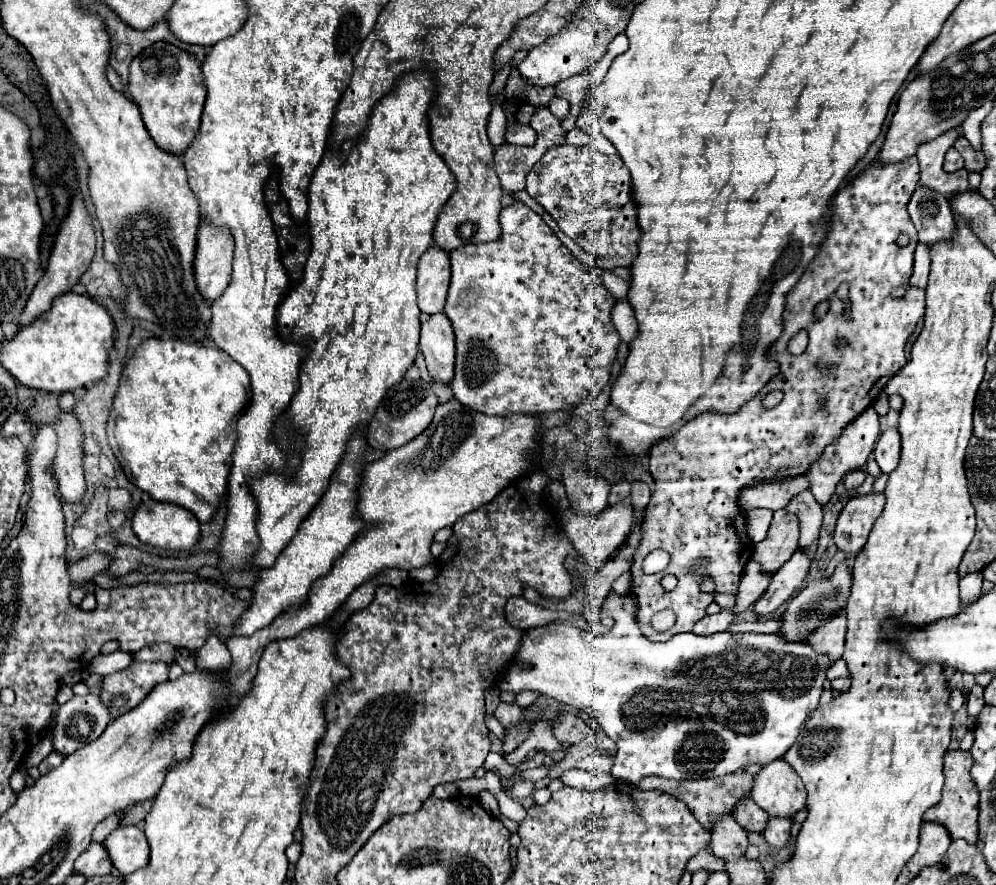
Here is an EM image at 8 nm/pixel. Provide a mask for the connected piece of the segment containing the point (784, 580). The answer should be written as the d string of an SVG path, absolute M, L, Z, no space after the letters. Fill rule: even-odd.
M796 549L792 559L788 559L788 563L784 563L784 567L780 567L780 571L772 575L768 589L754 603L754 611L760 615L766 615L776 611L784 601L788 601L808 577L810 563L812 559L808 557L808 551Z

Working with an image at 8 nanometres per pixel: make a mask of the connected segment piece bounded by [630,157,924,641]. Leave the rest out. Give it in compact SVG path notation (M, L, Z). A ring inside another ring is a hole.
M908 157L900 163L886 165L886 167L870 167L862 175L858 175L852 183L842 187L830 201L830 223L826 239L820 243L816 257L806 267L804 275L792 287L792 291L786 295L786 311L782 321L782 335L776 343L768 347L768 357L780 365L780 373L772 377L776 381L776 389L784 393L784 399L774 409L764 409L762 399L766 393L772 391L772 383L768 381L744 407L740 407L734 413L720 415L716 411L704 411L696 415L696 419L690 419L690 423L684 423L676 431L676 435L662 439L658 445L650 451L650 473L658 487L652 491L652 499L646 507L644 515L644 539L634 553L632 563L632 593L638 597L638 623L642 633L650 641L668 641L676 633L692 631L692 625L706 615L706 607L714 601L714 593L700 591L700 583L710 579L716 583L716 593L736 593L744 565L750 559L752 543L746 535L744 527L744 515L738 507L738 491L742 487L748 487L760 479L774 481L780 477L796 477L804 475L806 469L818 461L824 447L832 443L840 431L866 407L874 403L878 393L886 387L888 379L896 375L906 365L904 347L908 337L914 333L916 323L924 317L924 289L910 285L912 275L912 259L914 249L918 245L914 223L906 211L906 205L912 197L912 191L918 187L918 159ZM900 235L906 235L910 243L906 247L900 247L896 239ZM846 283L848 285L848 297L852 303L852 321L844 321L842 309L844 301L838 299L834 293L836 289ZM898 287L906 287L906 295L900 299L892 297L892 291ZM818 301L830 301L830 311L822 319L814 319L812 311ZM800 329L806 329L810 335L810 343L802 355L790 355L786 349L786 343L792 335L796 335ZM838 337L848 339L848 345L842 349L836 349L834 341ZM820 399L826 399L826 405L820 407ZM664 549L670 553L670 565L654 575L648 575L642 571L644 557L654 551ZM698 557L708 557L710 565L702 571L690 571L690 565ZM664 575L676 575L678 585L672 591L664 591L660 585L660 579ZM658 611L674 611L676 623L664 631L656 633L650 625L650 619Z

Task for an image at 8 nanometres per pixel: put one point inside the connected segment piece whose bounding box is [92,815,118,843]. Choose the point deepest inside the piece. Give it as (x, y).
(110, 823)

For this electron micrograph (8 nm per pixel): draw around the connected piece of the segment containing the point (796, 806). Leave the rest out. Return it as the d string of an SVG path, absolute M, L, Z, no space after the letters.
M780 757L764 765L762 771L754 775L750 797L768 815L792 817L804 807L806 789L802 779Z

